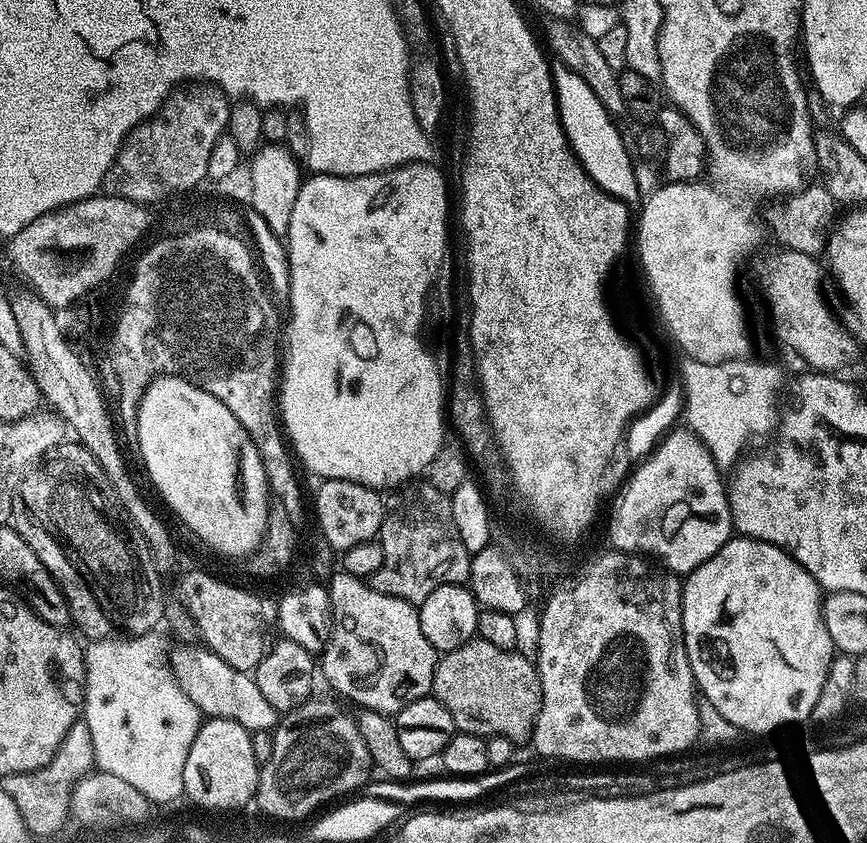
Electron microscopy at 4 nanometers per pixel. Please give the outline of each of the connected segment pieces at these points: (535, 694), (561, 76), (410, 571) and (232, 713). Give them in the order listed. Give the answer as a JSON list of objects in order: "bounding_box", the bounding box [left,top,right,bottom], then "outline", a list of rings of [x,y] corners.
[{"bounding_box":[431,638,542,746],"outline":[[[473,638],[458,646],[458,650],[445,652],[437,659],[431,695],[440,700],[446,710],[450,710],[450,718],[454,718],[457,732],[469,732],[485,738],[501,736],[521,746],[527,745],[532,739],[532,731],[540,713],[542,686],[537,665],[529,657],[515,650],[498,650],[498,646],[490,646],[490,642]]]},{"bounding_box":[550,58,642,206],"outline":[[[556,58],[551,61],[550,67],[560,123],[580,164],[604,192],[620,198],[629,206],[638,204],[642,194],[638,190],[635,163],[624,146],[617,123],[611,120],[611,113],[602,105],[588,82],[566,64]]]},{"bounding_box":[370,478,472,606],"outline":[[[420,478],[403,485],[393,496],[380,527],[382,566],[370,578],[372,588],[378,594],[390,594],[419,606],[438,586],[464,584],[472,556],[458,538],[449,493],[434,490],[427,478]]]},{"bounding_box":[171,646,278,732],"outline":[[[180,646],[171,651],[172,670],[184,693],[192,699],[194,706],[205,716],[214,720],[233,720],[249,732],[267,732],[275,729],[278,713],[258,690],[255,679],[249,673],[234,670],[222,657],[207,650],[199,652],[192,646]]]}]

